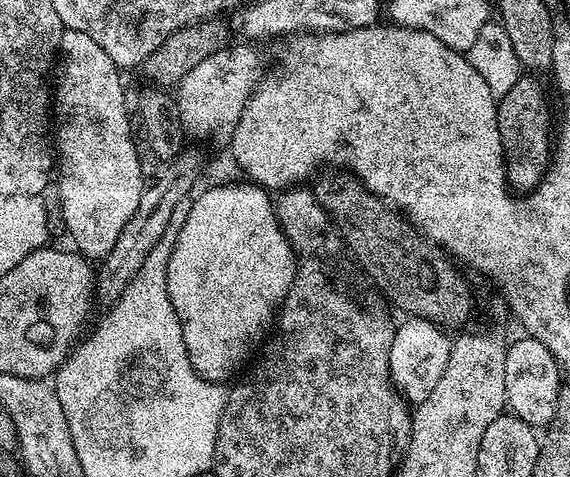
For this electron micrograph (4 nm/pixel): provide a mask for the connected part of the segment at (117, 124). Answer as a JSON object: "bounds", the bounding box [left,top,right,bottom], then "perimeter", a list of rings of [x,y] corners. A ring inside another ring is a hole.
{"bounds":[54,29,146,259],"perimeter":[[[65,29],[60,40],[60,53],[64,70],[59,70],[54,85],[54,149],[58,154],[58,196],[62,203],[62,215],[66,215],[67,236],[77,250],[89,259],[103,259],[114,247],[127,220],[138,207],[140,194],[146,181],[140,178],[140,157],[132,142],[132,129],[128,126],[128,105],[124,102],[124,85],[120,82],[121,70],[90,39],[77,29]]]}

